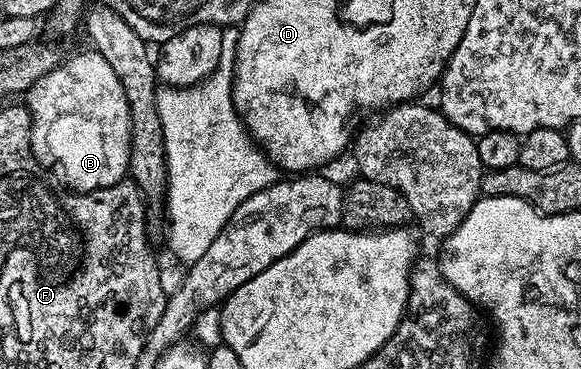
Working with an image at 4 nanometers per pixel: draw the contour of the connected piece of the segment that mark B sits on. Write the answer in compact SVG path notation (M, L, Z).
M94 52L88 54L75 54L71 59L60 61L53 72L41 76L37 84L33 84L25 95L25 105L31 112L31 151L35 153L35 159L41 165L50 168L70 189L76 192L86 192L88 190L100 190L109 188L113 184L124 181L128 177L131 164L131 117L129 116L129 104L125 100L125 88L121 88L121 80L117 80L117 72L109 68L105 56Z

